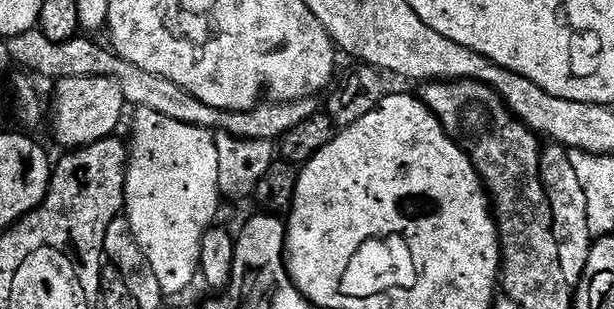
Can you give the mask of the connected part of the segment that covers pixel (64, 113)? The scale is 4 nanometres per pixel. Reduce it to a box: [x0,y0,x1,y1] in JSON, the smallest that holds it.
[49,77,125,150]

